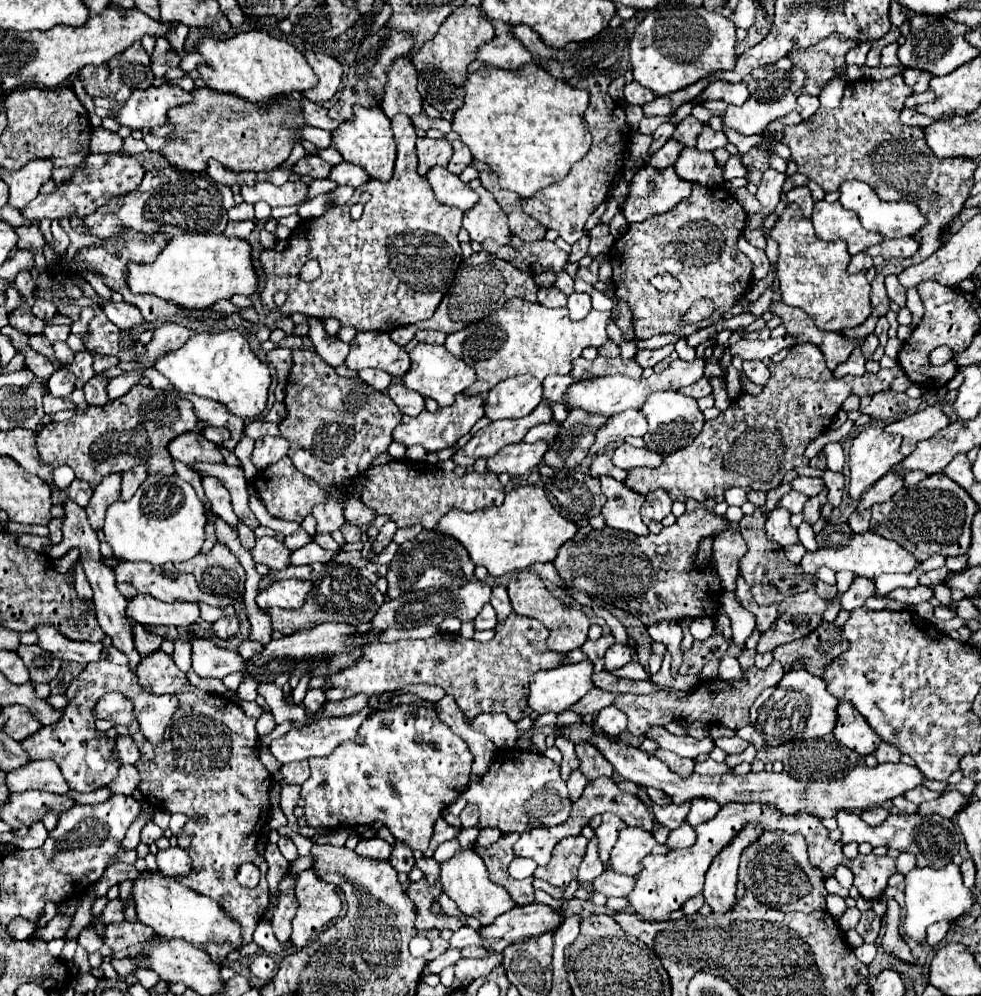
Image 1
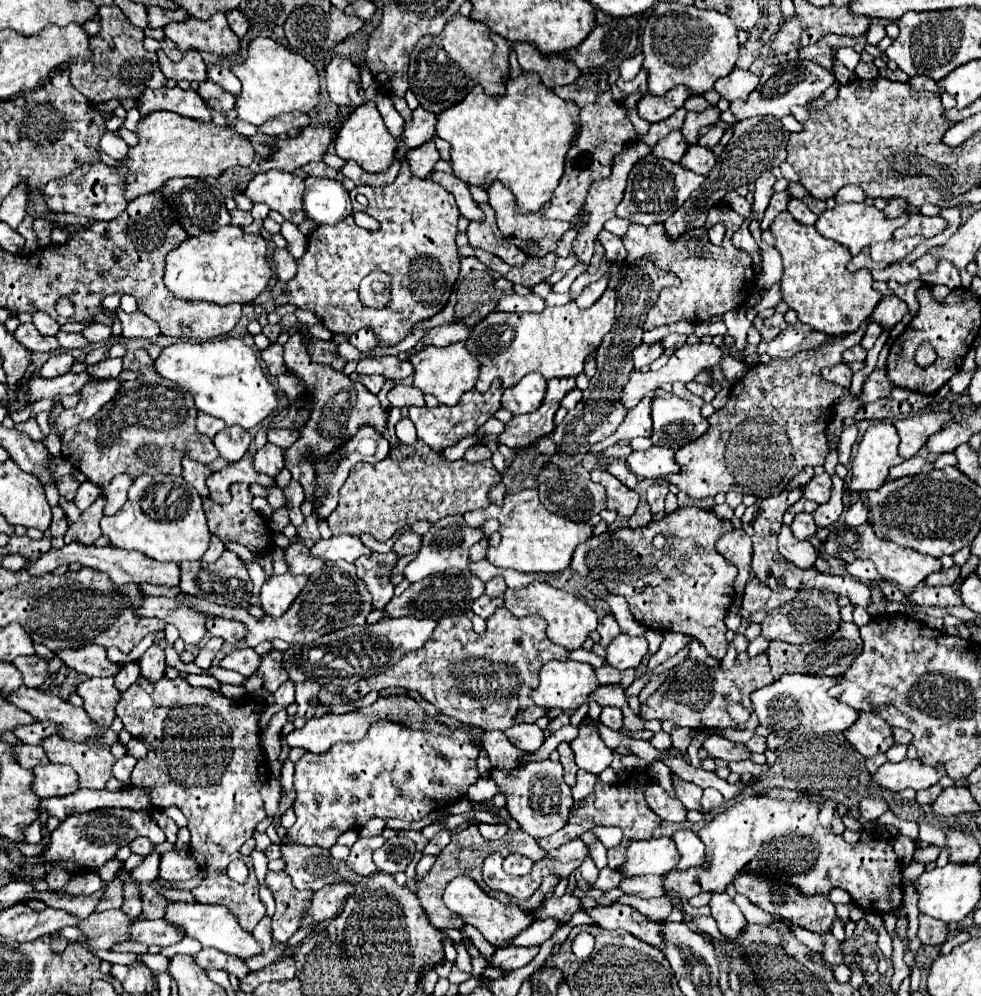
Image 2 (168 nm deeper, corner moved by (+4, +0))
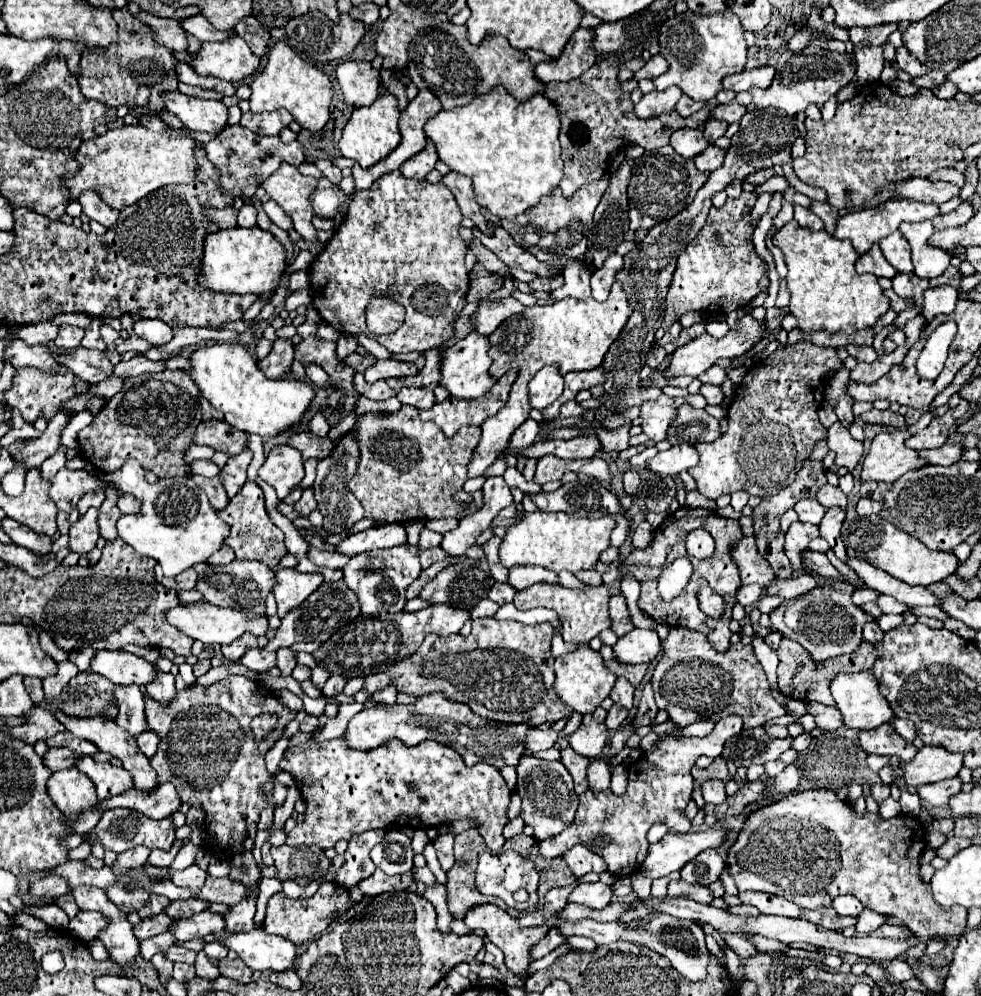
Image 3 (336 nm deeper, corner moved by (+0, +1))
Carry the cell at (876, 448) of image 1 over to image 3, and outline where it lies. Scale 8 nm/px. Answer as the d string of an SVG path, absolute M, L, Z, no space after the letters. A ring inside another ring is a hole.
M894 428L878 432L872 440L870 452L862 462L862 480L876 482L894 482L908 470L922 468L926 462L918 456L918 452L904 446L904 440L910 436L906 428Z

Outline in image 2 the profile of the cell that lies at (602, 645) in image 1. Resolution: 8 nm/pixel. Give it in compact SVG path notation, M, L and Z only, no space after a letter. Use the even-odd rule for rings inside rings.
M608 613L606 617L600 619L600 623L598 623L598 633L600 633L600 637L602 637L602 639L600 639L600 645L602 645L602 647L608 647L608 645L612 643L612 639L622 633L622 631L620 631L620 625L616 623L616 619L614 619L612 613Z

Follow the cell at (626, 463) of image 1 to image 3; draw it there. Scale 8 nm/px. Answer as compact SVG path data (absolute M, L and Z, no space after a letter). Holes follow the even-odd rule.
M690 444L672 446L648 460L648 470L660 476L676 476L698 464L698 454Z

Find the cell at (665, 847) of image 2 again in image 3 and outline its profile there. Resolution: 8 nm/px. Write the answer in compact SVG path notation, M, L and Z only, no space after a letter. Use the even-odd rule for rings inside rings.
M708 828L702 832L672 834L668 832L660 842L650 844L642 874L648 878L662 878L678 872L686 862L696 858L702 850L716 848L724 840L722 828Z

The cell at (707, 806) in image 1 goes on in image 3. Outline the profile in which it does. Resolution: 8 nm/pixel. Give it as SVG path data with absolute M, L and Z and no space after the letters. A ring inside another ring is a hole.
M706 780L702 784L702 792L704 792L704 800L710 804L722 804L726 800L726 792L724 792L724 782L722 780Z

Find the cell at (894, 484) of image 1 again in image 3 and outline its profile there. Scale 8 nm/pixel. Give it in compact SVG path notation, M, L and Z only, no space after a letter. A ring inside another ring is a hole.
M944 444L940 448L934 448L934 450L922 450L918 452L922 454L922 458L928 462L928 464L938 464L938 466L950 466L954 462L960 460L960 454L962 454L962 448L958 444L950 446L950 444Z

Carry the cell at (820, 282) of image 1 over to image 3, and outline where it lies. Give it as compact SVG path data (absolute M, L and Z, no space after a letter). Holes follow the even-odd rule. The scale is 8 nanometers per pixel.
M796 220L786 222L772 238L774 246L778 246L784 254L784 260L788 264L788 290L792 294L790 300L790 312L798 318L798 328L806 334L810 332L844 332L844 334L854 334L856 330L874 326L876 320L888 310L890 300L884 296L884 290L878 284L876 276L870 274L858 274L854 270L854 264L858 260L858 252L852 248L850 240L836 240L830 236L826 230L808 230L802 228Z

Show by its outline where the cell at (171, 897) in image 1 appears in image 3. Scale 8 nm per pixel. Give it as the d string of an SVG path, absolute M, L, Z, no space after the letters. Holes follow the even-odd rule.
M262 928L252 930L252 934L236 932L226 938L220 938L218 942L234 950L246 962L246 966L254 970L280 972L294 968L296 946L282 936L266 934Z

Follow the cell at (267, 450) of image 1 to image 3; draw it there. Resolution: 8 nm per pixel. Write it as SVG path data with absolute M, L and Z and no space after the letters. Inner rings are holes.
M286 444L274 446L268 452L262 468L258 470L258 476L270 486L274 486L278 498L284 500L292 492L292 488L298 486L304 478L300 452Z

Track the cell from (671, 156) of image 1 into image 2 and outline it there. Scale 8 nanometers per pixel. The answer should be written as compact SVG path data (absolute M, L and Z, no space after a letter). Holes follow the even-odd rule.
M670 131L664 139L658 141L658 145L652 149L652 153L660 159L668 159L672 163L680 163L682 155L686 153L688 143L680 131Z

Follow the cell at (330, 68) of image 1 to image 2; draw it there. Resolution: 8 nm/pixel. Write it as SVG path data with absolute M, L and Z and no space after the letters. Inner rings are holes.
M340 55L332 57L332 61L326 67L326 85L328 85L330 99L340 107L350 105L350 97L348 97L350 81L360 83L358 65L346 57L340 57Z

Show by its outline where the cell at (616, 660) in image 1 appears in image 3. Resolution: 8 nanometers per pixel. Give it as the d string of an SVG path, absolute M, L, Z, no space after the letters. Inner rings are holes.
M632 630L618 638L614 646L614 658L622 664L650 662L660 652L660 638L654 630Z

